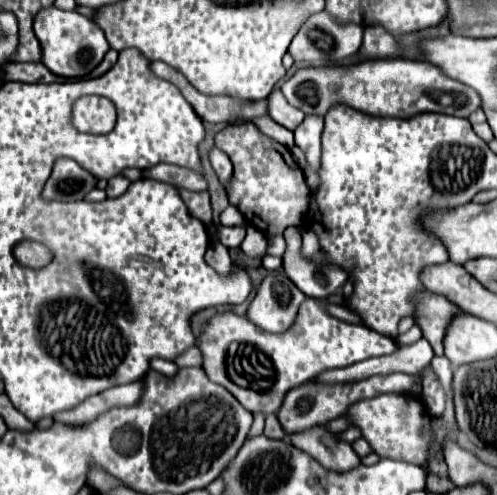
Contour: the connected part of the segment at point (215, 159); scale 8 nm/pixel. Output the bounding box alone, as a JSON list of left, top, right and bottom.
[208,148,232,184]

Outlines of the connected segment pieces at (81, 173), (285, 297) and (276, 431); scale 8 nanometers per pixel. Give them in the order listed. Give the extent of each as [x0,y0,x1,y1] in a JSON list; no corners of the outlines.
[[42,158,96,202],[246,274,306,332],[264,414,286,438]]

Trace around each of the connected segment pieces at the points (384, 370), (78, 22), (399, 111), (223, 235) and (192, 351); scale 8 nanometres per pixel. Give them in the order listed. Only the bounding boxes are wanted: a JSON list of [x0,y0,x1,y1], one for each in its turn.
[[316,338,434,382],[34,6,110,78],[282,58,480,118],[218,226,246,248],[174,346,202,368]]

